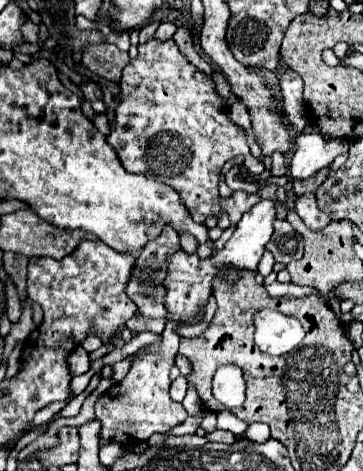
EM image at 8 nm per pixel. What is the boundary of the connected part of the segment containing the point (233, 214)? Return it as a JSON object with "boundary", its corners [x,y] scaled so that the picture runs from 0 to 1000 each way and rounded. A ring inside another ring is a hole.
{"boundary":[[[413,83],[397,96],[380,96],[380,121],[347,138],[331,185],[336,185],[336,214],[320,231],[320,253],[314,265],[303,270],[309,278],[292,291],[292,299],[325,325],[342,359],[358,367],[391,367],[413,380],[446,384],[474,401],[485,401],[540,473],[562,473],[567,461],[579,456],[595,461],[617,444],[639,478],[650,478],[661,461],[689,439],[700,439],[700,431],[711,431],[711,423],[689,423],[689,414],[667,406],[650,406],[634,423],[612,423],[601,410],[606,363],[617,346],[650,329],[678,333],[683,359],[727,359],[727,355],[722,342],[694,333],[678,291],[656,282],[656,265],[645,265],[628,253],[623,231],[612,227],[612,210],[590,197],[590,172],[545,155],[540,142],[529,142],[501,121],[479,87]]]}

